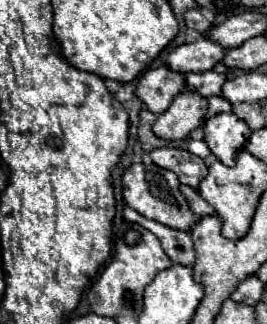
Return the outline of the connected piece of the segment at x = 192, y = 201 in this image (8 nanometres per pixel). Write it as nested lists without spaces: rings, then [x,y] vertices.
[[[181,185],[181,193],[187,197],[187,203],[189,203],[189,207],[191,207],[191,211],[195,215],[199,215],[199,217],[203,217],[203,215],[215,215],[215,209],[197,191],[193,191],[191,187]]]

